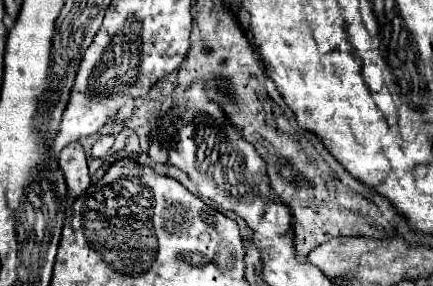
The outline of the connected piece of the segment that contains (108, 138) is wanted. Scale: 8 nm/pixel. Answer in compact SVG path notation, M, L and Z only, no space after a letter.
M105 134L105 136L101 136L101 138L95 142L95 146L93 146L91 154L93 154L93 156L97 156L97 158L107 156L107 154L109 154L109 150L111 150L111 146L113 146L113 142L115 142L115 134Z

